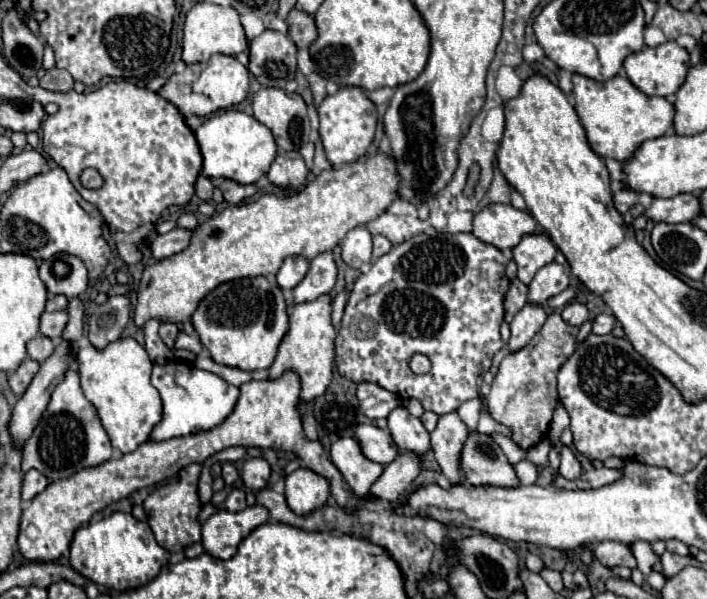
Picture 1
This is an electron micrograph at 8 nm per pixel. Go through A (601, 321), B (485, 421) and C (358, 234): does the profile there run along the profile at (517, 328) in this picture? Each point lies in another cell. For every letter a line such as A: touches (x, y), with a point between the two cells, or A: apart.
A: apart
B: apart
C: apart

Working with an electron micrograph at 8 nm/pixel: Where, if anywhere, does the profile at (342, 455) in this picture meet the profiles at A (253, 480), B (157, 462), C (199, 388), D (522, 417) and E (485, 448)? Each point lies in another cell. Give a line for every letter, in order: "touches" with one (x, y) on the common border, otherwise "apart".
A: apart
B: touches (342, 478)
C: apart
D: apart
E: apart

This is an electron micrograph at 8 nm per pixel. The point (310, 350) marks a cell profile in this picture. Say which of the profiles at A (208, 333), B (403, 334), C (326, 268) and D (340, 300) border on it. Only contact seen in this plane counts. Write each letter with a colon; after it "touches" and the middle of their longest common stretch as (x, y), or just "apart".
A: touches (281, 339)
B: touches (334, 350)
C: touches (312, 300)
D: touches (331, 315)

